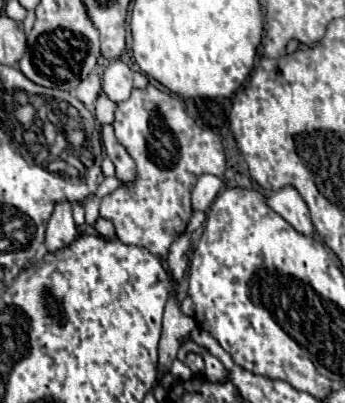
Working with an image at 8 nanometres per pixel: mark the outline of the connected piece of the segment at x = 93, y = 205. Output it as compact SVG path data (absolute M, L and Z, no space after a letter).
M89 195L89 197L85 199L85 211L87 211L85 221L87 221L89 225L93 225L93 223L99 219L99 199L97 199L95 195Z

